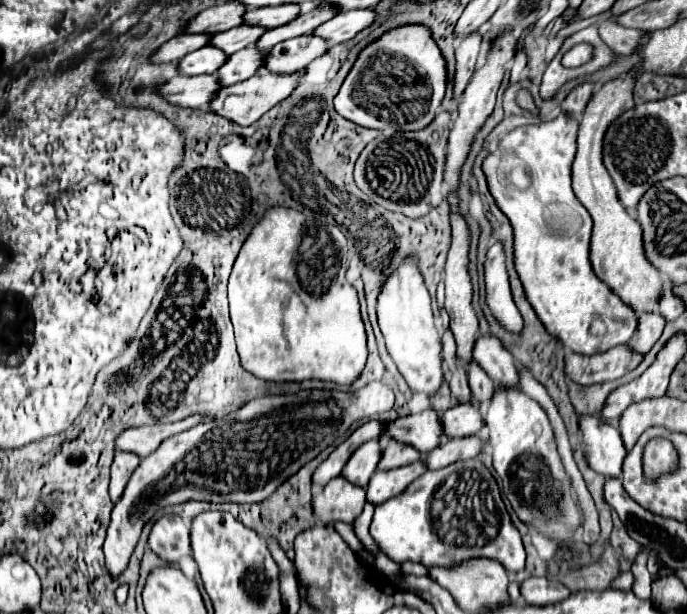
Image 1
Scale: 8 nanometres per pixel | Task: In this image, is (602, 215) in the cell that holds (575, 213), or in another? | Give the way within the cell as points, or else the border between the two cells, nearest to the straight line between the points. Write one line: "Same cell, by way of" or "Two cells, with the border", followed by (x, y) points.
Two cells, with the border (577, 134), (576, 157), (572, 164), (572, 188), (577, 199), (587, 208), (593, 220), (590, 260), (594, 272), (603, 283), (606, 283), (617, 294)

